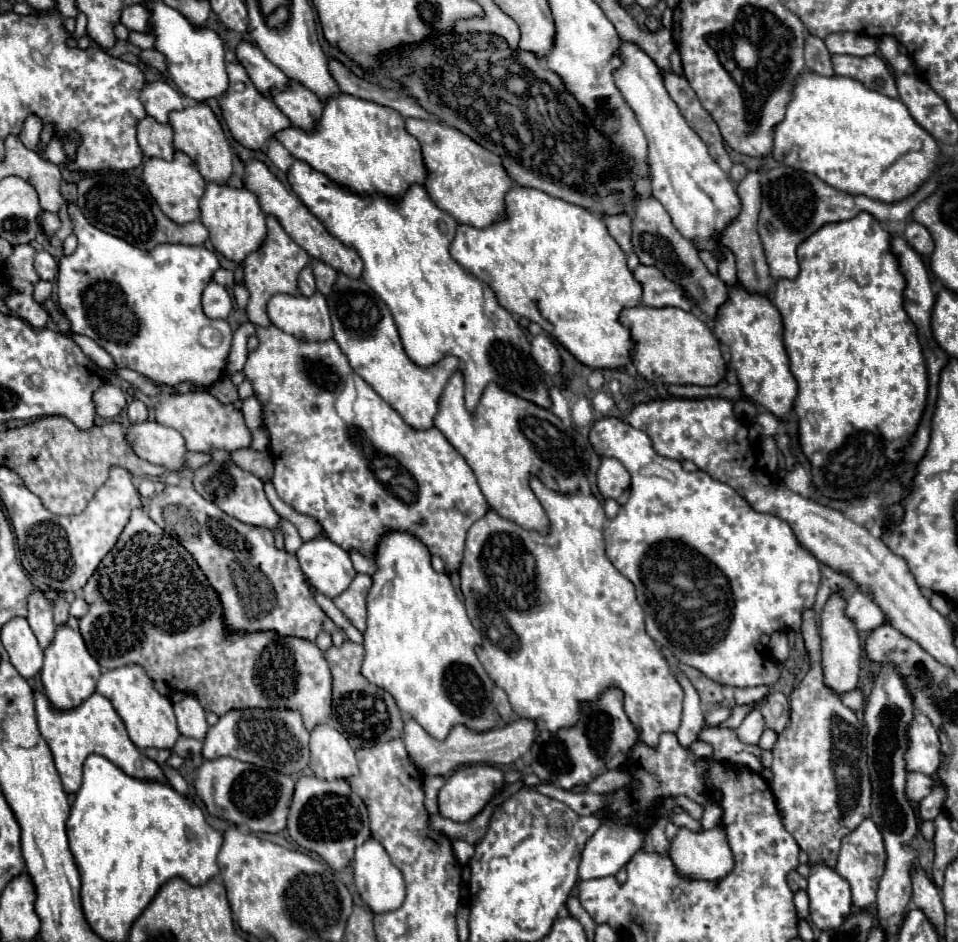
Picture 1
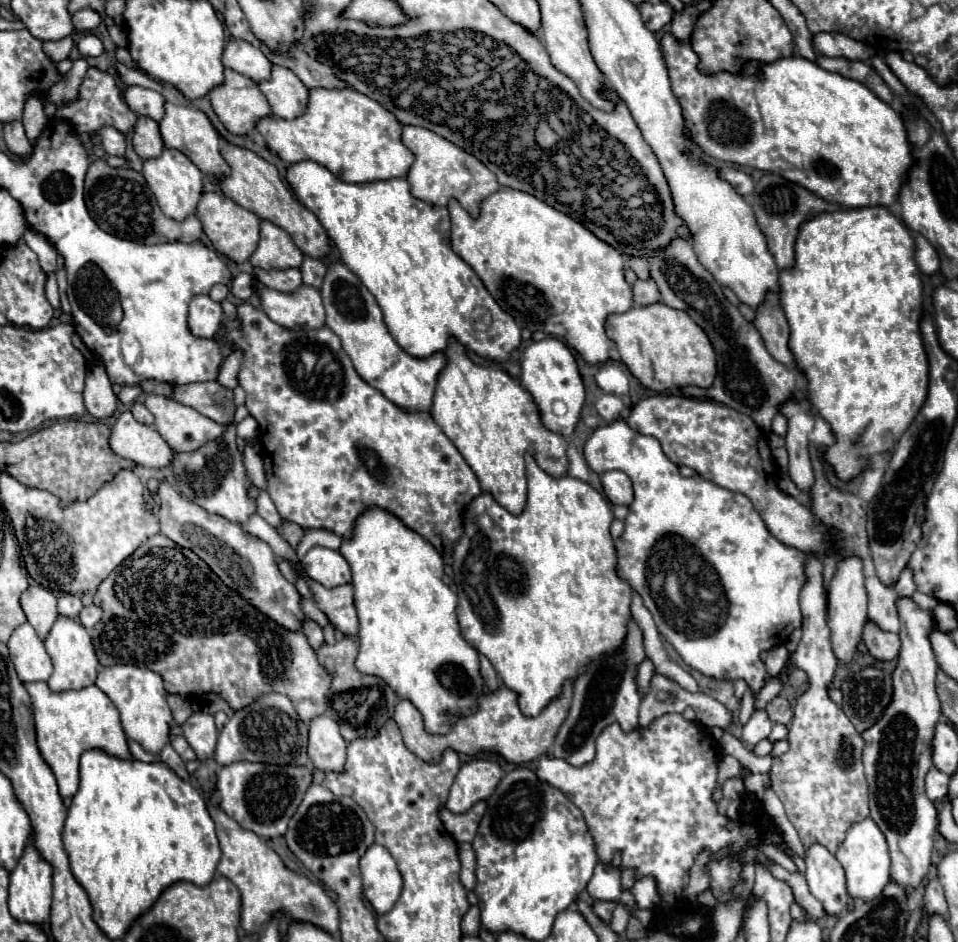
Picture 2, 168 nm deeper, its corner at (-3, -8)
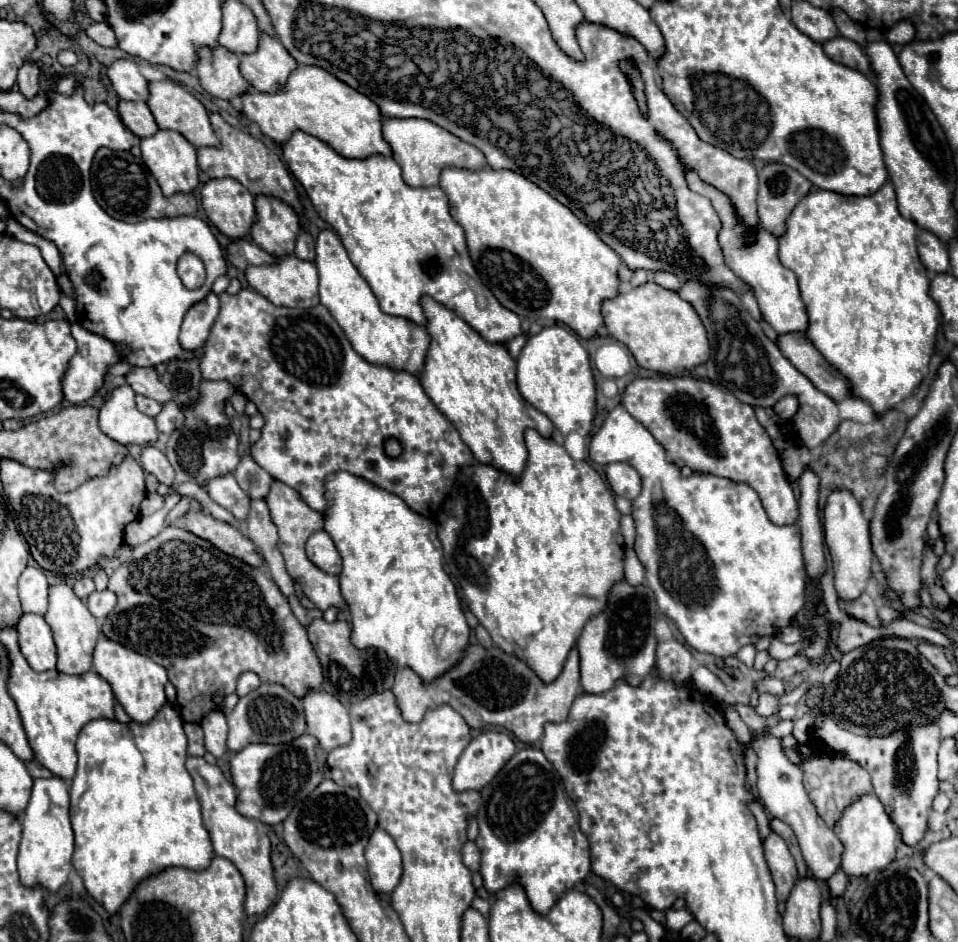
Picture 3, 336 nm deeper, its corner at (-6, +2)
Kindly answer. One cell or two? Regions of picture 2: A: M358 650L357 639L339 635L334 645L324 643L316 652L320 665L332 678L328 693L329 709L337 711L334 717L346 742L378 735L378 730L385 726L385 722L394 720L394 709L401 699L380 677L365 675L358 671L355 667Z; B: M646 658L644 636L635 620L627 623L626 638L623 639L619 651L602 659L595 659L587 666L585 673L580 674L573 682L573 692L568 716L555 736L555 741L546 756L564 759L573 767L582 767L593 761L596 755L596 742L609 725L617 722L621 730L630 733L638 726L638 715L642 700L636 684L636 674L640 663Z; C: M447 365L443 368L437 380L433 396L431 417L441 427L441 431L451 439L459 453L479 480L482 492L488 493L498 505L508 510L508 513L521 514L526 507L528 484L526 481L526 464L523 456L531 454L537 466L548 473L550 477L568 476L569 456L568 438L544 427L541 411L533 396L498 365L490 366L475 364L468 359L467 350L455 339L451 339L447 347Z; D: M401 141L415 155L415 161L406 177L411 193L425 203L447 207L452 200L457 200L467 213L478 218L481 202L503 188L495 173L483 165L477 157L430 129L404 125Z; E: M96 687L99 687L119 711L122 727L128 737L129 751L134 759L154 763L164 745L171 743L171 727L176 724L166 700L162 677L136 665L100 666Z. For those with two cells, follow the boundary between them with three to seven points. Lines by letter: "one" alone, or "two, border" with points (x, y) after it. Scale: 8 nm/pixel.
A: one
B: one
C: one
D: one
E: two, border (128, 740), (135, 740), (146, 750), (157, 756)

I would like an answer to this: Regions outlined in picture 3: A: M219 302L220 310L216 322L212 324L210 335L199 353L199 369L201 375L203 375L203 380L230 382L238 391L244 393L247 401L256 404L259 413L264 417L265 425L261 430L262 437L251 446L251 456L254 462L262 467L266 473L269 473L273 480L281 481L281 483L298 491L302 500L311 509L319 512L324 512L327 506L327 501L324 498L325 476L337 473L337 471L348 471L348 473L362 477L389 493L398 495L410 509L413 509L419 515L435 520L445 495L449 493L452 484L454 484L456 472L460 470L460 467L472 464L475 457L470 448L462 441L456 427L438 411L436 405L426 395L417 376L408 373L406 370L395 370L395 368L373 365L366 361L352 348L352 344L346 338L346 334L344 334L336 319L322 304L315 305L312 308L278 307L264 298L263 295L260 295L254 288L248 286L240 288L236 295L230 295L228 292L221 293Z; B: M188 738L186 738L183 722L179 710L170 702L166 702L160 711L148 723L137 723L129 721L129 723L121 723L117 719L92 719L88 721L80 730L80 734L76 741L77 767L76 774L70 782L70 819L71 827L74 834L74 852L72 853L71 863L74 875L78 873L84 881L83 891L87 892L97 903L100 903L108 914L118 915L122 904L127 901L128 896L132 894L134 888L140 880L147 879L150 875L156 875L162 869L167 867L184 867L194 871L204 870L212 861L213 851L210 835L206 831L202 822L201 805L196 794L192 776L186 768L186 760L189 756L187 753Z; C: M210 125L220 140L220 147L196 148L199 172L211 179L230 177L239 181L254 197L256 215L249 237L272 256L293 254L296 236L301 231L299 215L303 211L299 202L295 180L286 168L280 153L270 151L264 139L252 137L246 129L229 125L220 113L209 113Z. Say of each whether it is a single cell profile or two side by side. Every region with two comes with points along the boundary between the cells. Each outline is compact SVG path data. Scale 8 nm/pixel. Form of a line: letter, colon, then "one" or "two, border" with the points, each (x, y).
A: one
B: one
C: two, border (255, 196), (261, 193), (276, 196), (299, 214)

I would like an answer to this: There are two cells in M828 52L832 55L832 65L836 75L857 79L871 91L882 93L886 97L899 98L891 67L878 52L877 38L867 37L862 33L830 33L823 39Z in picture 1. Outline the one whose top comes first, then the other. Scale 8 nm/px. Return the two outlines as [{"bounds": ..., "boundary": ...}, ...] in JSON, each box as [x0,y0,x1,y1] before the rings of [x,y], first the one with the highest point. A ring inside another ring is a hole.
[{"bounds":[823,33,879,57],"boundary":[[[830,33],[823,39],[831,55],[846,54],[855,57],[867,57],[879,52],[877,38],[867,37],[862,33]]]},{"bounds":[832,53,899,98],"boundary":[[[878,53],[867,57],[853,55],[832,55],[832,65],[836,75],[857,79],[871,91],[886,97],[899,98],[891,67]]]}]

